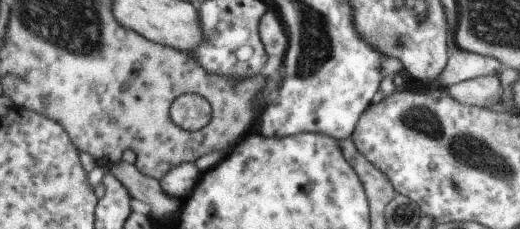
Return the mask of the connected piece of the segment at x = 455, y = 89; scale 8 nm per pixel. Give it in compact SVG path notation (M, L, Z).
M487 75L452 84L446 88L449 96L462 105L487 107L500 104L501 86L497 75Z

